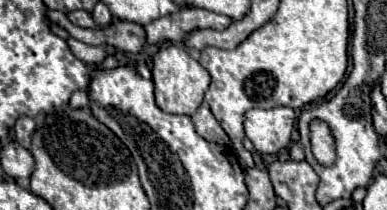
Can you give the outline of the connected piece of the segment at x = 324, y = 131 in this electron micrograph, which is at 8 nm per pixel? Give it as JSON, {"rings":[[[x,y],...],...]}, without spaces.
{"rings":[[[315,120],[315,122],[311,124],[311,136],[313,136],[311,146],[313,146],[315,158],[317,158],[321,164],[325,164],[325,166],[333,164],[333,160],[336,158],[336,150],[327,124]]]}

